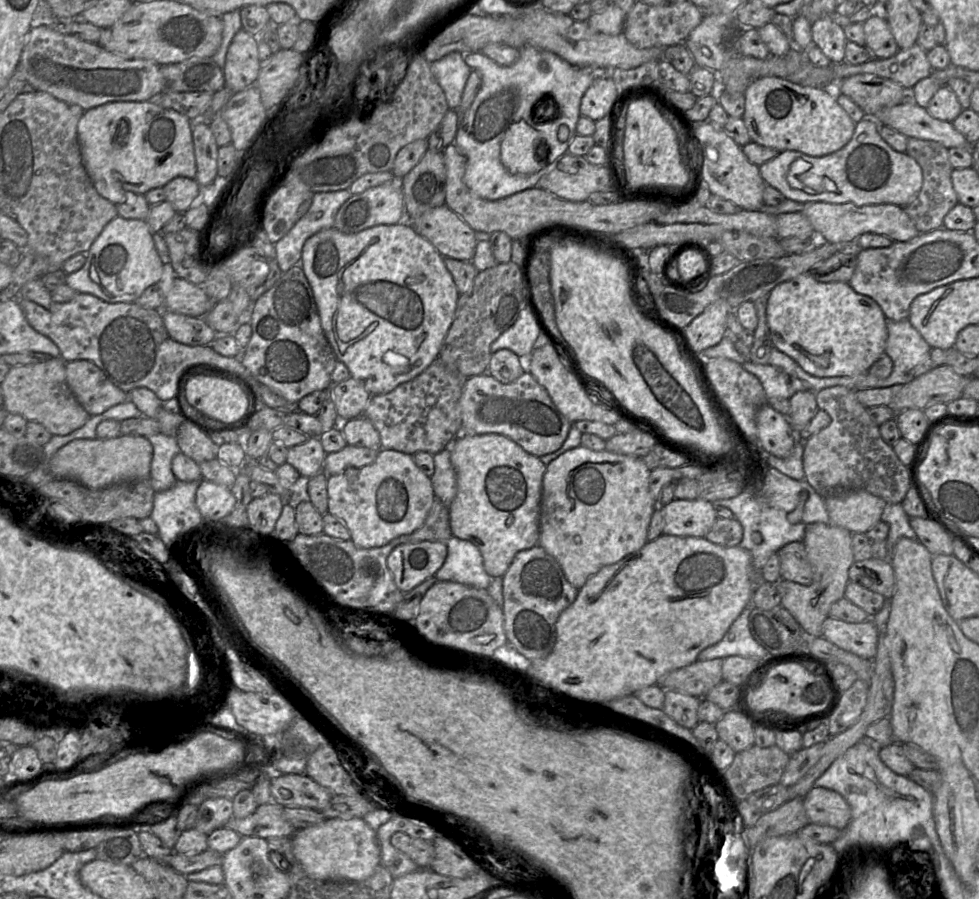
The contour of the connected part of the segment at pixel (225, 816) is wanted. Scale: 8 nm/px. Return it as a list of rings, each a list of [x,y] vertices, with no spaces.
[[[218,797],[203,801],[198,806],[195,829],[209,835],[224,827],[233,817],[233,799]]]

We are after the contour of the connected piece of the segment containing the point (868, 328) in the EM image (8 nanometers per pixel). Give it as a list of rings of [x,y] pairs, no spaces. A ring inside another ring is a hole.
[[[810,272],[782,282],[768,295],[767,321],[772,344],[816,377],[855,376],[868,372],[885,353],[887,318],[875,300],[857,293],[847,282],[821,282]]]

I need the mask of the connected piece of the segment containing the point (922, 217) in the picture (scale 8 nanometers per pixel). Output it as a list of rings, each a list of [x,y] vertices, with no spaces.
[[[908,137],[906,154],[922,168],[923,184],[917,197],[904,209],[920,234],[942,228],[946,214],[959,202],[952,185],[951,174],[954,168],[949,161],[949,149],[935,141]]]

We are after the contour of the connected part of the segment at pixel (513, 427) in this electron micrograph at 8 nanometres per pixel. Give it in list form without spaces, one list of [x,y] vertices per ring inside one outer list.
[[[528,371],[510,384],[502,384],[489,374],[468,378],[462,389],[459,406],[462,433],[503,435],[538,458],[557,451],[572,426]]]

